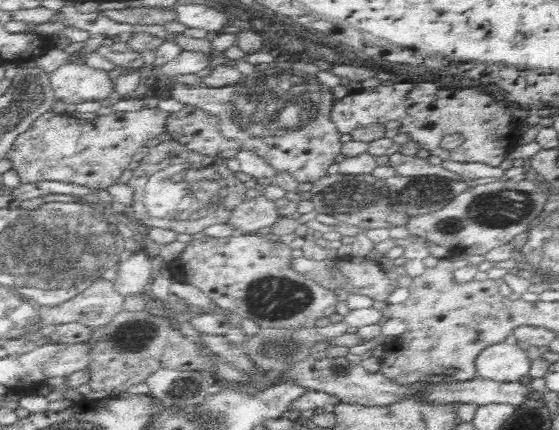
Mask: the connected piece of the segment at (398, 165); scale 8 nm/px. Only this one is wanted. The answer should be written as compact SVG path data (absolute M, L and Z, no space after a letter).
M397 151L389 156L386 164L392 166L400 176L437 176L438 178L462 182L460 176L445 170L442 165L432 165L431 163L428 163L427 159L417 157L416 155L404 155Z

